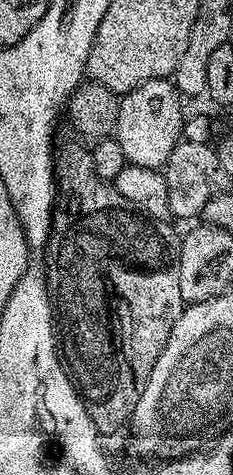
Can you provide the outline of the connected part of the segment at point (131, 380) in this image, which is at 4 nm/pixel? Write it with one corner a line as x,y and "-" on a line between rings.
57,145
52,155
52,173
56,175
56,201
52,203
52,235
48,238
47,247
42,254
44,257
42,269
48,284
48,296
52,300
54,322
58,327
58,350
68,371
68,378
76,389
76,395
82,400
86,416
90,416
97,434
107,436
129,425
134,408
140,399
140,389
146,384
170,336
170,328
174,328
178,316
182,316
186,303
182,300
182,288
178,284
178,269
173,259
172,262
168,259
168,254
164,251
164,242
152,227
155,225
135,209
129,208
115,185
109,184
102,176
98,176
98,172
94,172
92,151
87,145
84,146

